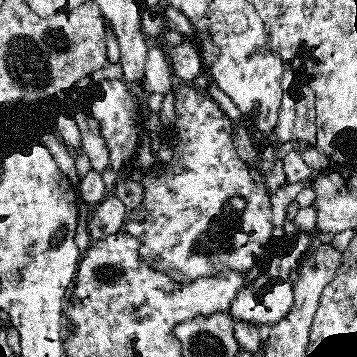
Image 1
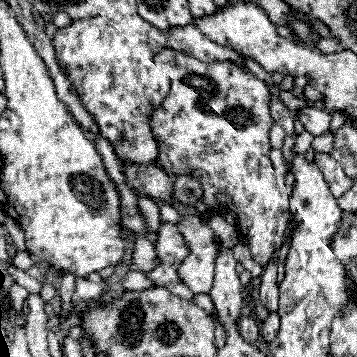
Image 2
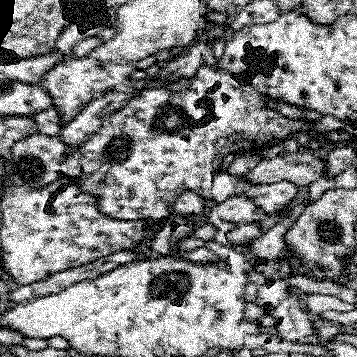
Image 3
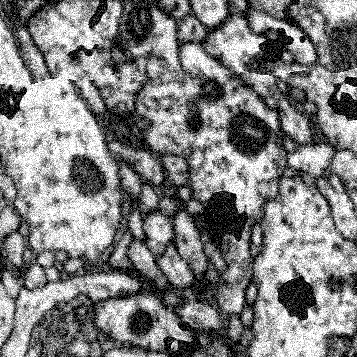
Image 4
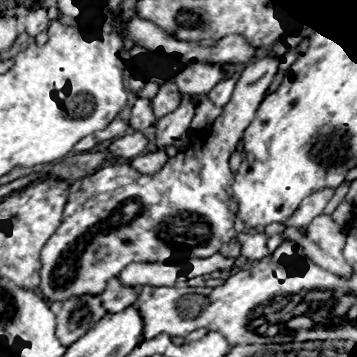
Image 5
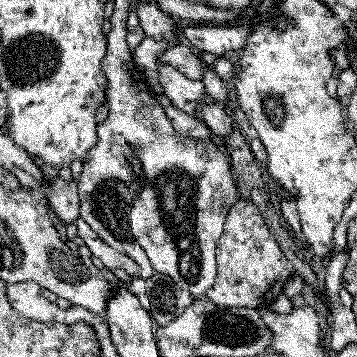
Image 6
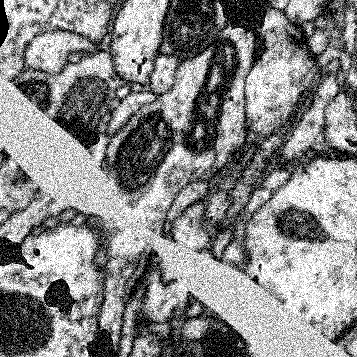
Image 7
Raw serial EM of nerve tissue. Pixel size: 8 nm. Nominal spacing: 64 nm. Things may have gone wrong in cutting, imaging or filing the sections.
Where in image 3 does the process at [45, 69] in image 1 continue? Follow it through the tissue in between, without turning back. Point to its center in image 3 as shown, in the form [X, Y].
[319, 241]

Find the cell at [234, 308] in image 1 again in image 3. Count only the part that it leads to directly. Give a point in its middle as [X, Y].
[148, 24]

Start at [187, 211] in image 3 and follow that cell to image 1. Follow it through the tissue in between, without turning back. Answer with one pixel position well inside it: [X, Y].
[133, 192]

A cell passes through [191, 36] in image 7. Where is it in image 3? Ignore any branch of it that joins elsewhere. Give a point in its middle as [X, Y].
[3, 132]

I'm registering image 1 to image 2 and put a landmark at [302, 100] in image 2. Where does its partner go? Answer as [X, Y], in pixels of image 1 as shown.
[290, 199]

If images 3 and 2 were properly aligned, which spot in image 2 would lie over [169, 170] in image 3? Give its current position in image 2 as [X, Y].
[210, 155]

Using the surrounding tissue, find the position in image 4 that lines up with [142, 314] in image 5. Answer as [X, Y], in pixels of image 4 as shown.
[223, 36]

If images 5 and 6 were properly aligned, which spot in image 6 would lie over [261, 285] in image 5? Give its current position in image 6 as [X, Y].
[22, 222]

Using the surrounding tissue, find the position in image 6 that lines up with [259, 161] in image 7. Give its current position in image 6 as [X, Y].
[247, 171]

